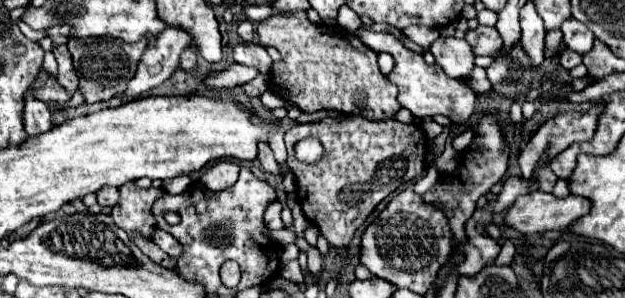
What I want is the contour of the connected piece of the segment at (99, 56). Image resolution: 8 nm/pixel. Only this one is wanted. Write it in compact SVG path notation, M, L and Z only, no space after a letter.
M76 39L68 41L68 49L72 53L74 69L80 77L80 91L86 103L108 101L112 97L120 97L126 91L128 81L136 73L138 59L146 51L146 43L124 43L122 39Z

